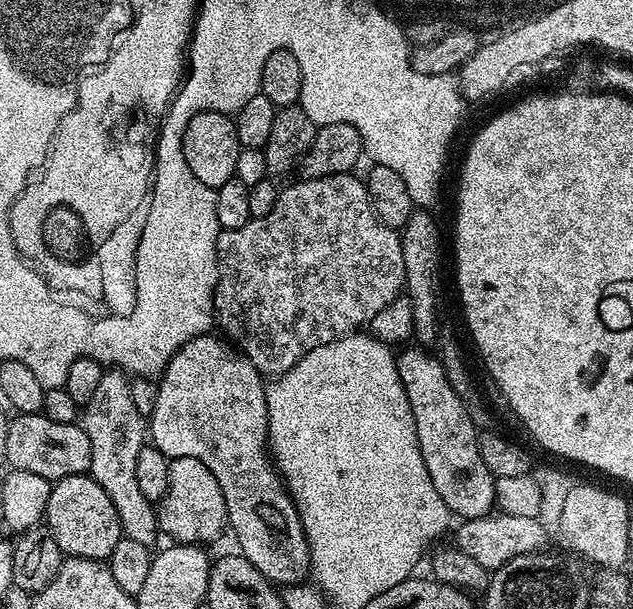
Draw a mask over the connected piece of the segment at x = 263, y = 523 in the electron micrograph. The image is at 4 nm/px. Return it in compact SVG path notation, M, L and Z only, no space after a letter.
M209 333L186 341L186 345L182 345L178 349L178 353L174 353L174 357L168 362L166 369L159 376L157 400L154 401L154 409L150 416L151 446L157 447L160 452L168 456L169 460L178 457L194 457L198 461L202 461L202 465L206 465L206 469L210 469L210 473L214 473L214 477L222 489L222 497L226 501L226 513L228 514L227 526L230 528L230 535L232 531L237 545L240 546L237 547L239 554L244 555L246 561L250 561L250 565L254 565L254 569L258 569L258 573L265 575L268 582L273 585L281 585L280 583L284 583L283 585L303 584L309 578L312 558L308 552L308 538L304 532L298 509L292 500L292 494L284 486L284 480L280 472L276 470L276 464L273 463L266 446L268 441L268 410L265 401L265 376L261 375L260 370L248 360L248 356L237 350L231 342L225 341L223 338L220 338L221 340L215 339L214 336L215 334Z

